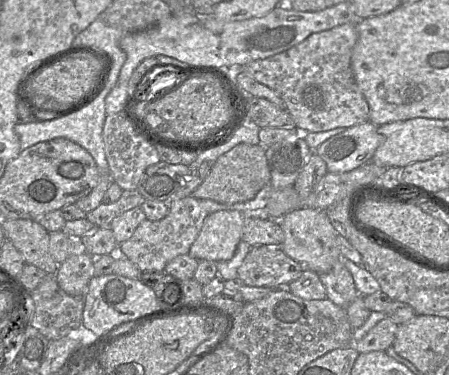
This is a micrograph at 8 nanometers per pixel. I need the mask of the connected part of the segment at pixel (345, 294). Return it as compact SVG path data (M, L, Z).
M343 261L335 264L329 272L316 274L326 289L327 298L344 309L360 295Z

